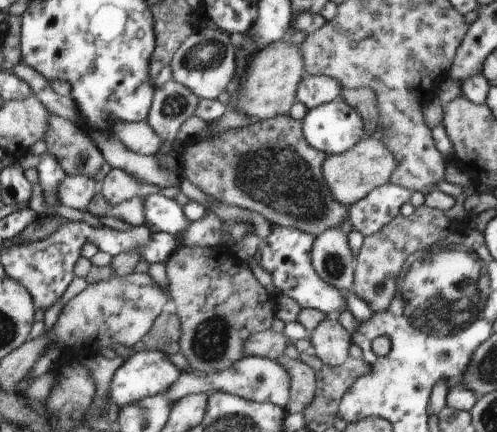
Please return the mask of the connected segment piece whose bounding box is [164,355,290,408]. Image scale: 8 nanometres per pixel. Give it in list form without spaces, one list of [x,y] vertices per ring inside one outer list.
[[[246,356],[237,361],[236,364],[228,366],[220,372],[212,373],[210,376],[196,374],[194,371],[186,370],[182,371],[178,380],[173,382],[169,390],[166,390],[164,396],[168,400],[172,400],[174,404],[182,396],[205,393],[212,394],[216,391],[225,391],[226,393],[232,393],[241,395],[242,398],[246,398],[258,403],[272,403],[281,408],[285,408],[288,404],[290,390],[290,374],[282,368],[282,364],[277,360],[270,360],[269,358],[259,356]]]

